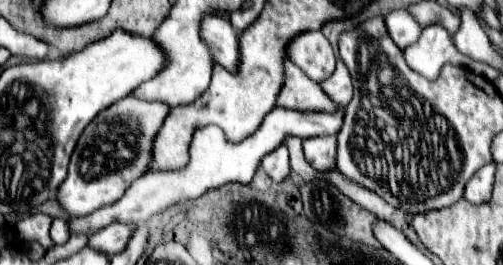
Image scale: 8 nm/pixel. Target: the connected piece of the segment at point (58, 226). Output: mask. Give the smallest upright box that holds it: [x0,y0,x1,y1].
[51,219,69,245]

